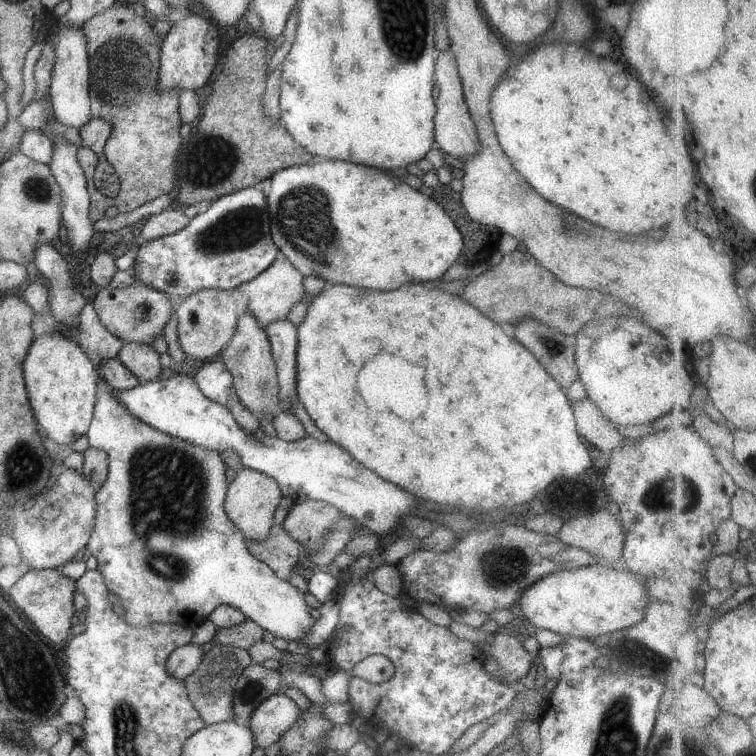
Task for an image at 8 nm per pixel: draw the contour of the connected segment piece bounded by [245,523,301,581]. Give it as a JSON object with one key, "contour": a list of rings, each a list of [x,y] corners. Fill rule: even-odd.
{"contour":[[[275,523],[269,530],[269,536],[263,542],[245,540],[245,546],[255,560],[264,562],[279,580],[284,581],[288,580],[290,570],[299,558],[301,548],[282,526]]]}

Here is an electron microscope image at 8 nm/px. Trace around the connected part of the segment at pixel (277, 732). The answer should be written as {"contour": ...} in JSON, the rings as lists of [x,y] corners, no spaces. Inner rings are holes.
{"contour":[[[283,692],[265,698],[246,721],[255,746],[263,749],[279,741],[287,728],[295,724],[299,712],[297,704]]]}

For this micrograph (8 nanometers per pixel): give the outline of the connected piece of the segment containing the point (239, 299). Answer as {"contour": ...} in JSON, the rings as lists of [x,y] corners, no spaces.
{"contour":[[[237,287],[229,290],[203,289],[189,294],[173,313],[177,318],[177,338],[185,356],[210,361],[235,334],[237,320],[244,313],[247,296]]]}

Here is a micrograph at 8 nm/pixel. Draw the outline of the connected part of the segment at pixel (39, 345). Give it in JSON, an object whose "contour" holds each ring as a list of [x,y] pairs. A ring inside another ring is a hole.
{"contour":[[[58,331],[35,338],[23,359],[22,374],[30,406],[43,435],[57,444],[70,446],[86,434],[95,404],[98,372],[75,342]]]}

